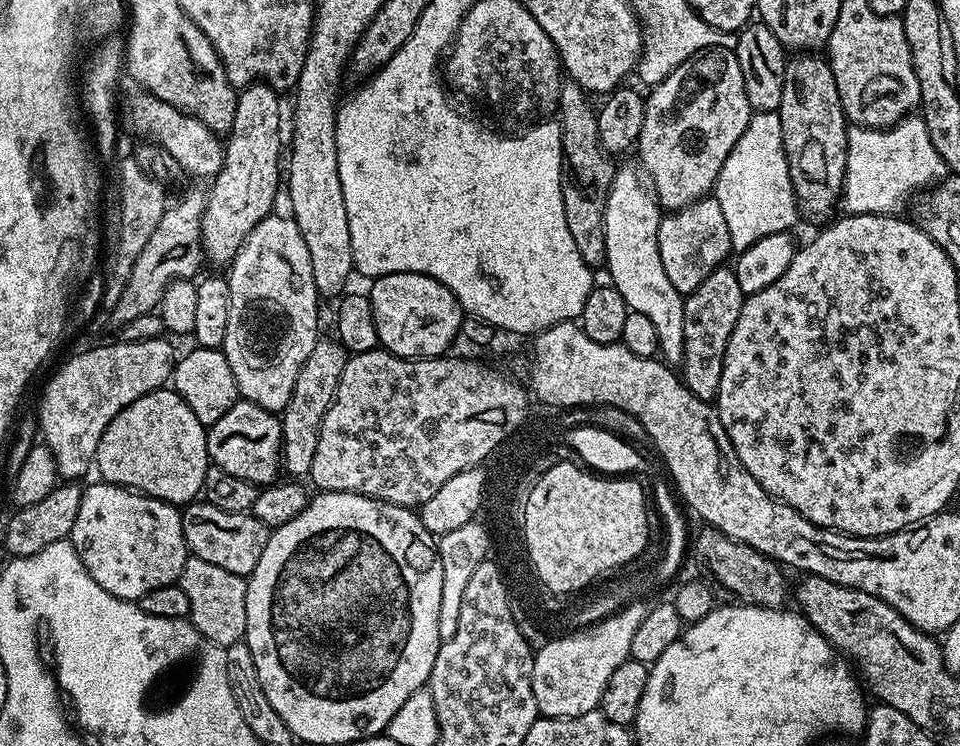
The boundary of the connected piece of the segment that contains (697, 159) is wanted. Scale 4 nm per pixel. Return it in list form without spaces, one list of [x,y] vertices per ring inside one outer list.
[[[723,47],[707,48],[682,61],[664,81],[647,93],[643,110],[640,134],[634,141],[634,148],[640,151],[638,161],[647,165],[655,177],[650,188],[664,210],[688,208],[715,189],[723,163],[730,150],[734,150],[734,142],[742,138],[742,130],[746,130],[753,115],[736,53]]]

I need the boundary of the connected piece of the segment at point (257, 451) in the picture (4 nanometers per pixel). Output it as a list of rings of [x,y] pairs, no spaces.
[[[243,398],[236,401],[218,422],[207,429],[208,454],[211,463],[222,466],[230,474],[257,486],[272,486],[282,472],[284,430],[282,420],[275,412],[267,412],[262,406]]]

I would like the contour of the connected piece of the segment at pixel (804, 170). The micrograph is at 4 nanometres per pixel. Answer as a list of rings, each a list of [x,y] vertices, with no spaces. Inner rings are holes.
[[[816,54],[797,56],[800,56],[797,60],[787,61],[784,74],[782,102],[778,109],[782,142],[788,152],[788,173],[799,215],[820,226],[833,219],[832,211],[842,200],[850,125],[844,116],[838,86],[827,59],[820,57],[819,60]]]

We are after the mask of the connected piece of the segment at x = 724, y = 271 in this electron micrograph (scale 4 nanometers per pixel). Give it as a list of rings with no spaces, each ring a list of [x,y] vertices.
[[[728,266],[716,268],[706,282],[698,286],[698,290],[687,293],[684,300],[684,357],[678,363],[678,372],[690,394],[709,402],[715,401],[722,382],[726,346],[745,299],[746,295],[738,286],[738,278]]]

